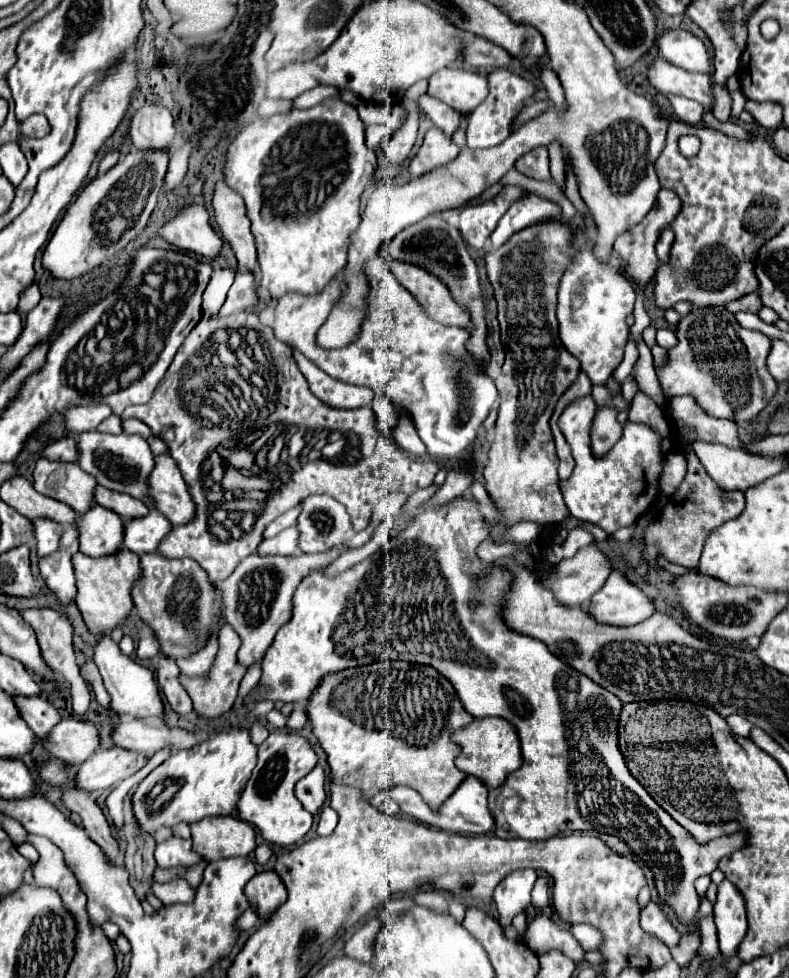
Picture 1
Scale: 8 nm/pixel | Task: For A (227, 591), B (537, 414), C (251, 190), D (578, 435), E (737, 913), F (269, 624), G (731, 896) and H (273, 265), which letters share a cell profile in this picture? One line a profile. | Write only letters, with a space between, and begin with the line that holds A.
A F
B
C H
D
E G

